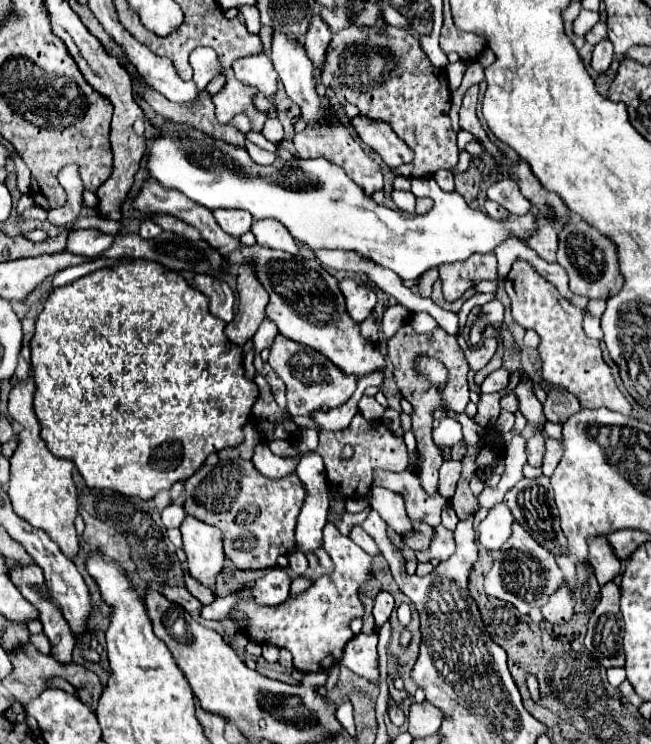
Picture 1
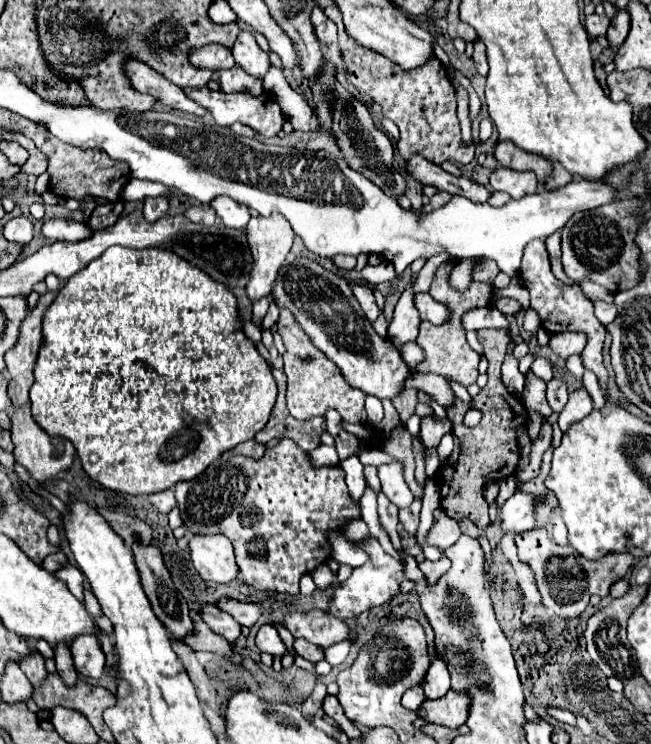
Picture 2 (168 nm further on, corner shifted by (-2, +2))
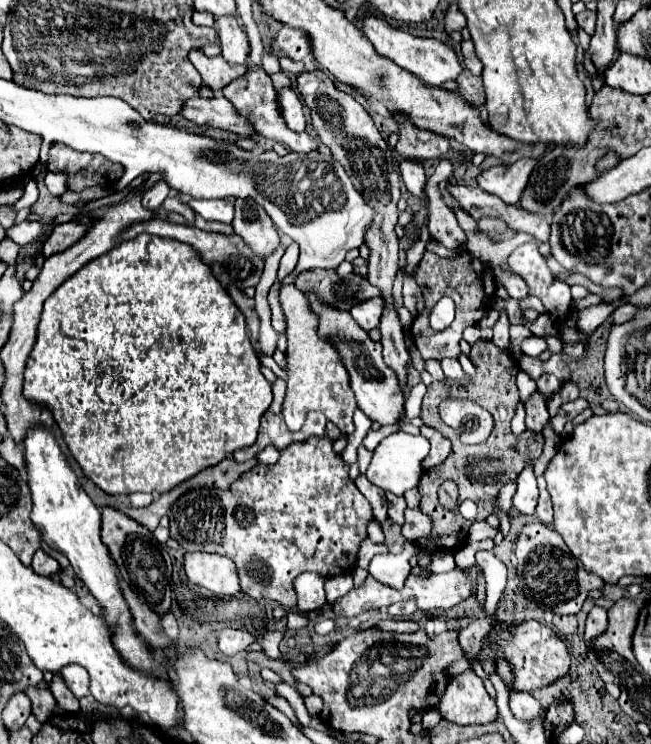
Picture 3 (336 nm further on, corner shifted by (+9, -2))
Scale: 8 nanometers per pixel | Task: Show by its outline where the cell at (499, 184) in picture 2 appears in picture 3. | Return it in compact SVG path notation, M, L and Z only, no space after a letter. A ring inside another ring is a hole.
M521 159L521 161L513 163L513 167L497 165L497 167L483 171L477 177L477 183L483 191L497 195L505 203L515 205L521 199L521 193L527 185L527 179L529 179L529 173L533 167L535 167L533 159Z

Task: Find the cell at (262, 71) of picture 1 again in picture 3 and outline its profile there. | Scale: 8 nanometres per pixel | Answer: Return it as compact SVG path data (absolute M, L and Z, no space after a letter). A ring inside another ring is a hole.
M221 17L215 21L221 55L231 65L243 65L249 57L249 41L235 17Z

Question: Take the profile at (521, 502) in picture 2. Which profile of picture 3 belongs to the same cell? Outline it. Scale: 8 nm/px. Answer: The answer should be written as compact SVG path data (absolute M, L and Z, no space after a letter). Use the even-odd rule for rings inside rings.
M525 467L517 479L519 479L519 487L513 495L511 507L517 509L523 517L531 517L537 505L537 481L535 481L533 469Z

